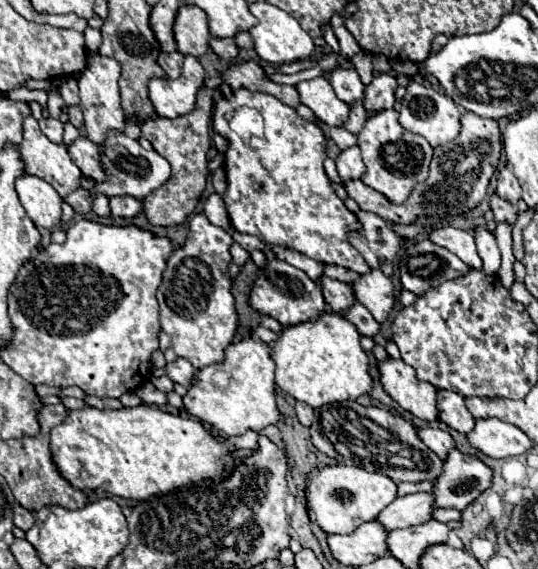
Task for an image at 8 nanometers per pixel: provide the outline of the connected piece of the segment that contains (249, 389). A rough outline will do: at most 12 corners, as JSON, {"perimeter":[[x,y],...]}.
{"perimeter":[[231,343],[199,371],[187,413],[223,435],[281,417],[271,347]]}

